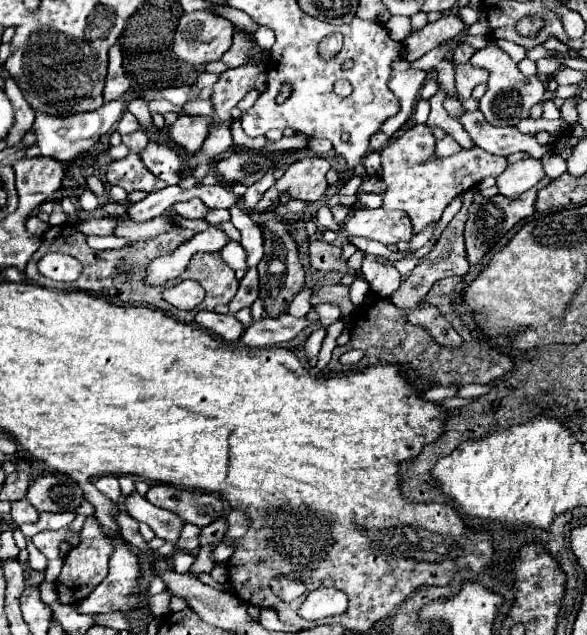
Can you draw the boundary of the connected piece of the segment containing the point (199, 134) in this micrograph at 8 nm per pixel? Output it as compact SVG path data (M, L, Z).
M181 115L169 129L169 137L175 145L185 147L187 151L195 153L201 149L207 131L209 131L211 117L207 115Z

